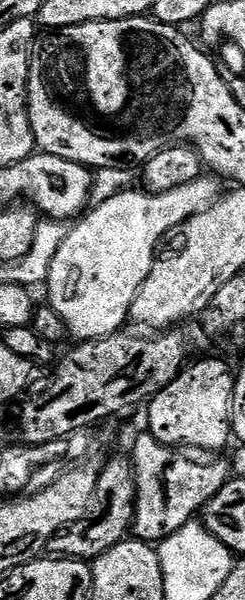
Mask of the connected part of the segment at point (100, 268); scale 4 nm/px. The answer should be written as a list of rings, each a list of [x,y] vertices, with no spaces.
[[[202,176],[191,184],[171,188],[171,192],[162,194],[150,194],[141,188],[126,188],[105,201],[98,201],[94,205],[94,210],[90,209],[76,223],[78,226],[75,228],[73,226],[68,231],[65,239],[62,240],[62,246],[55,252],[54,259],[51,260],[47,279],[47,287],[49,286],[47,302],[48,305],[55,308],[64,329],[68,333],[70,330],[77,340],[105,338],[108,334],[118,333],[124,327],[121,325],[129,318],[129,306],[135,300],[143,280],[147,280],[147,276],[151,272],[155,261],[153,249],[156,248],[157,241],[168,230],[173,230],[176,226],[177,229],[184,227],[185,221],[189,217],[198,214],[210,203],[217,201],[219,189],[217,190],[216,181],[218,182],[216,177]]]

